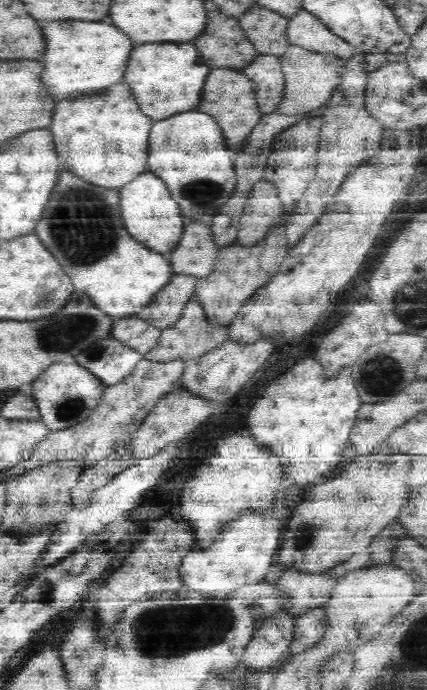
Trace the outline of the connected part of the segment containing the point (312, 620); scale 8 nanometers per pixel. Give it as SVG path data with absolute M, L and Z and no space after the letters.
M323 609L306 612L296 620L295 639L290 647L290 655L302 655L324 640L328 630L328 614Z

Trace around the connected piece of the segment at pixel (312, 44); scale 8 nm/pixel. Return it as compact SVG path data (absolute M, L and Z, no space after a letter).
M304 10L290 17L287 35L292 45L315 52L332 53L344 61L362 53L358 47L332 31L319 16Z

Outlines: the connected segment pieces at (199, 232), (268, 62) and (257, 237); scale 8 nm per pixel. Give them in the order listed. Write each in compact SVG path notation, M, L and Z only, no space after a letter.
M188 221L180 244L168 256L175 274L206 277L214 272L221 249L219 241L215 239L214 224L210 226L210 224L206 225L198 221Z
M261 55L242 70L256 87L257 107L261 114L277 111L282 102L286 80L281 61L276 56Z
M258 182L252 188L248 204L238 222L234 242L244 247L264 241L271 228L282 221L284 204L274 198L276 186L272 182Z

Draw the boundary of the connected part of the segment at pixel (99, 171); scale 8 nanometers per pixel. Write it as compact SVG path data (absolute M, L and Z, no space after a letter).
M114 84L102 94L86 94L80 98L68 98L57 104L50 128L54 133L54 144L60 160L66 162L67 174L76 174L88 182L103 188L122 189L128 182L148 170L148 134L152 118L148 118L132 98L130 86Z

